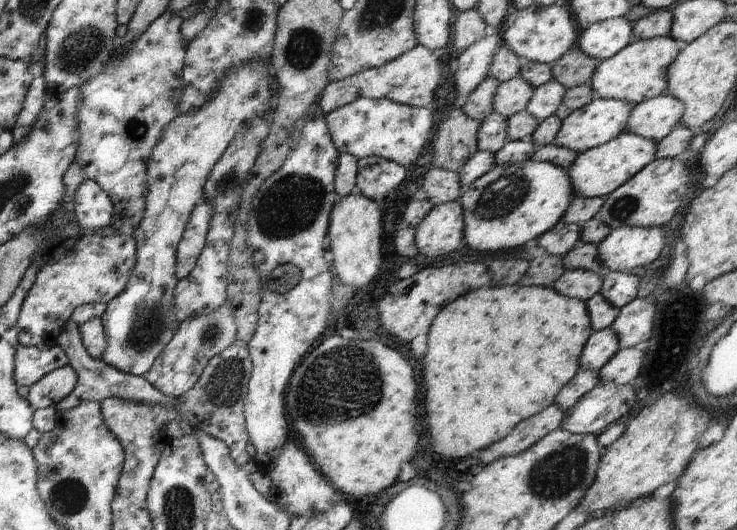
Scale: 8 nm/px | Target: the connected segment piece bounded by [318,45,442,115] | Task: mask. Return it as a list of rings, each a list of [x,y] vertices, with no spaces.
[[[416,45],[381,67],[369,68],[345,79],[328,82],[319,94],[318,103],[326,115],[360,97],[390,99],[403,105],[425,107],[426,104],[433,102],[440,78],[442,78],[442,64],[439,52]]]

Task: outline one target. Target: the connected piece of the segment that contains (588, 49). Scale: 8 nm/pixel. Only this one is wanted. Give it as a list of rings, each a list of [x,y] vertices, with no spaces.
[[[624,17],[594,23],[581,28],[576,44],[584,54],[603,61],[639,40],[632,27]]]

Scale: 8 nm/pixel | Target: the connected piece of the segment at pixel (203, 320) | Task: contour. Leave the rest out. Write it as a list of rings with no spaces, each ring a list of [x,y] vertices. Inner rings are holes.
[[[227,298],[212,312],[190,316],[178,323],[176,334],[143,377],[162,394],[174,398],[180,397],[198,382],[204,367],[213,356],[237,342],[236,333],[237,326],[233,317],[233,308]]]

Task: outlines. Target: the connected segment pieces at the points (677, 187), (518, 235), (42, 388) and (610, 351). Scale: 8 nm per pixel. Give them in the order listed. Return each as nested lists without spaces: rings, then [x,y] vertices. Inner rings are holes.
[[[655,158],[640,172],[630,177],[630,180],[605,197],[596,217],[612,230],[620,227],[661,227],[668,224],[676,216],[682,198],[688,191],[687,175],[687,166],[681,160]]]
[[[546,161],[498,165],[462,189],[458,198],[464,217],[464,245],[478,252],[500,252],[526,244],[554,228],[574,192],[566,170]]]
[[[69,364],[60,367],[30,386],[27,401],[34,409],[55,407],[74,390],[77,380],[76,371]]]
[[[610,327],[593,331],[580,353],[579,368],[598,371],[619,350],[619,338]]]

